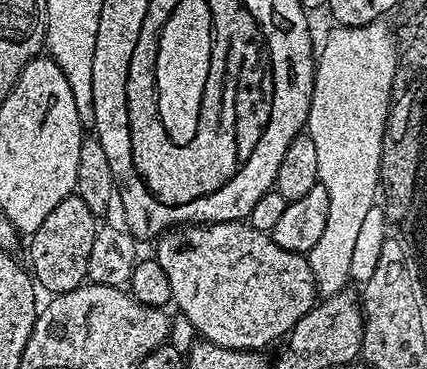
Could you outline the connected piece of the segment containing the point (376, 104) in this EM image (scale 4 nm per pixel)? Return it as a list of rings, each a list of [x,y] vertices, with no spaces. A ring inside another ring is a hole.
[[[385,20],[373,21],[371,25],[361,25],[360,27],[334,27],[334,30],[326,37],[326,42],[321,42],[320,52],[316,57],[314,66],[314,94],[310,100],[310,114],[306,120],[306,129],[309,132],[312,143],[316,143],[316,167],[318,168],[318,184],[323,185],[328,191],[328,223],[324,226],[324,232],[320,235],[319,241],[316,242],[316,247],[312,247],[308,254],[310,266],[312,267],[312,275],[314,282],[318,288],[319,298],[326,298],[336,295],[342,289],[347,288],[351,284],[350,270],[352,264],[352,251],[355,250],[355,242],[360,232],[360,226],[363,225],[363,220],[367,216],[370,206],[371,194],[374,189],[374,176],[379,174],[379,159],[380,159],[380,134],[386,128],[386,120],[391,109],[391,93],[393,91],[394,79],[394,51],[391,49],[390,36],[388,36],[388,27]]]

